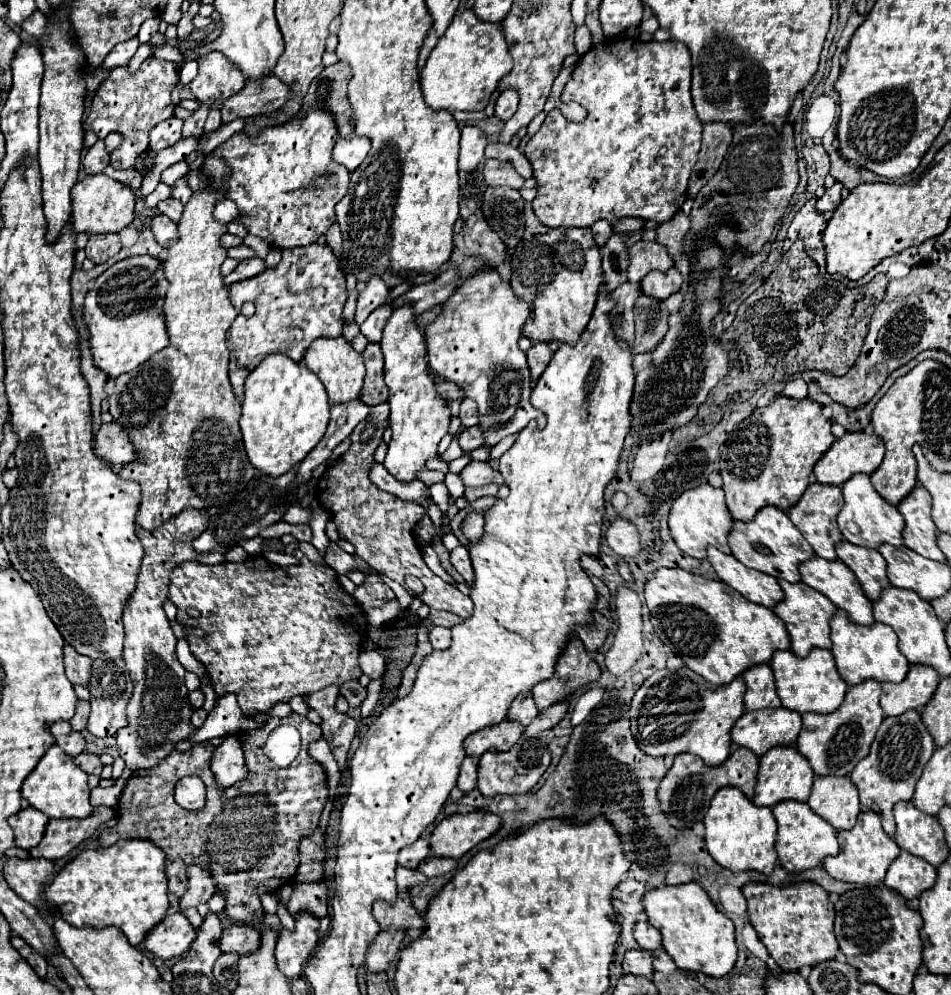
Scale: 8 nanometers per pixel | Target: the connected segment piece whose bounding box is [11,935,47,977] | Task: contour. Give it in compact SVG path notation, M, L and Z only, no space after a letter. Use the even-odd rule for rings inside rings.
M13 935L11 943L13 943L13 947L19 951L19 955L35 969L35 973L37 973L39 977L45 977L45 973L47 973L47 961L45 961L37 951L33 951L21 937Z

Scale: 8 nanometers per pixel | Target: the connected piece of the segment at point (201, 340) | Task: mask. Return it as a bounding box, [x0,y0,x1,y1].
[109,189,255,531]

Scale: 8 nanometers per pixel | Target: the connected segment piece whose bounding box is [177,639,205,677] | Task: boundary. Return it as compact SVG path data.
M179 639L179 641L177 641L177 659L179 659L179 663L181 663L183 667L187 667L187 671L191 671L191 673L195 673L195 675L199 675L199 677L205 675L203 663L199 663L199 661L191 655L191 649L189 649L187 639Z

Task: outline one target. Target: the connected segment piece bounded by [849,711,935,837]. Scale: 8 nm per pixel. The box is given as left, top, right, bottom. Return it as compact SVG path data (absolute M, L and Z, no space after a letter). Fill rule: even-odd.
M905 711L897 717L885 717L873 743L869 755L857 763L851 771L851 781L859 789L861 805L865 809L873 809L881 815L883 829L887 835L895 835L895 819L893 819L893 805L897 801L909 801L915 793L915 783L923 773L925 763L931 759L935 751L935 741L931 733L925 729L923 719L917 711Z

